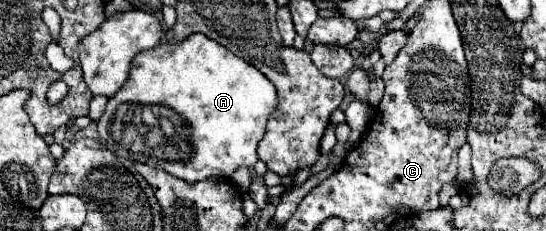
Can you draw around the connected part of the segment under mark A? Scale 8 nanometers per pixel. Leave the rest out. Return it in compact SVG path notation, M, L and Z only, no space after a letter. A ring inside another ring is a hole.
M195 33L183 43L165 43L139 53L133 59L129 81L117 95L109 99L103 117L97 121L97 131L109 151L131 161L149 163L175 177L195 183L207 177L229 177L239 167L253 167L257 163L257 143L263 139L265 123L269 121L269 115L273 115L275 107L277 91L261 71L209 37ZM151 105L155 111L169 109L179 113L181 131L175 129L171 119L155 115Z

